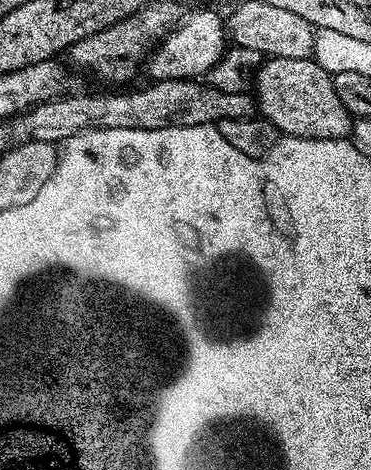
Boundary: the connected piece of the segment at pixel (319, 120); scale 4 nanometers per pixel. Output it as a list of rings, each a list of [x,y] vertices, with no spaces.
[[[268,57],[260,64],[260,68],[254,73],[256,79],[256,91],[254,90],[254,102],[258,108],[259,114],[263,118],[268,119],[276,127],[277,132],[281,136],[291,137],[294,139],[348,139],[350,135],[350,116],[346,105],[342,105],[338,93],[334,93],[334,81],[332,75],[326,69],[322,69],[322,65],[318,65],[316,60],[311,59],[295,59],[294,57],[278,57],[277,59]]]

